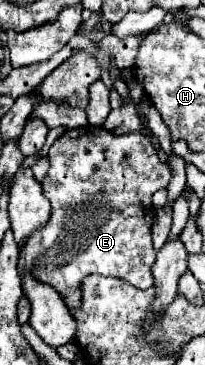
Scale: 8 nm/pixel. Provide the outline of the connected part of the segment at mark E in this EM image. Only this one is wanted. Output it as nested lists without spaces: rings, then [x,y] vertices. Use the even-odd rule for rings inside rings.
[[[85,126],[77,130],[67,130],[49,148],[51,168],[43,180],[43,192],[51,202],[51,220],[39,228],[19,254],[19,274],[33,276],[55,288],[65,306],[81,306],[81,280],[89,274],[127,278],[135,288],[153,286],[153,242],[151,226],[155,222],[155,208],[151,196],[169,184],[171,170],[157,158],[157,150],[145,134],[133,132],[117,136],[105,128]]]

